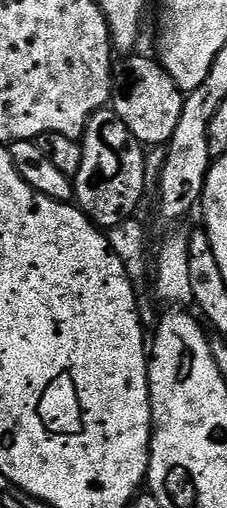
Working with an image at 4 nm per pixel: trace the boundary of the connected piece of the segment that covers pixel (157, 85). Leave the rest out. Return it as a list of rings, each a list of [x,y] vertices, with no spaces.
[[[127,55],[122,58],[123,62],[116,64],[111,70],[111,87],[113,90],[113,108],[117,116],[123,120],[125,127],[144,146],[166,146],[171,140],[173,131],[177,131],[177,122],[181,119],[181,107],[185,100],[184,90],[177,87],[177,83],[169,76],[158,60],[147,57],[135,57]]]

